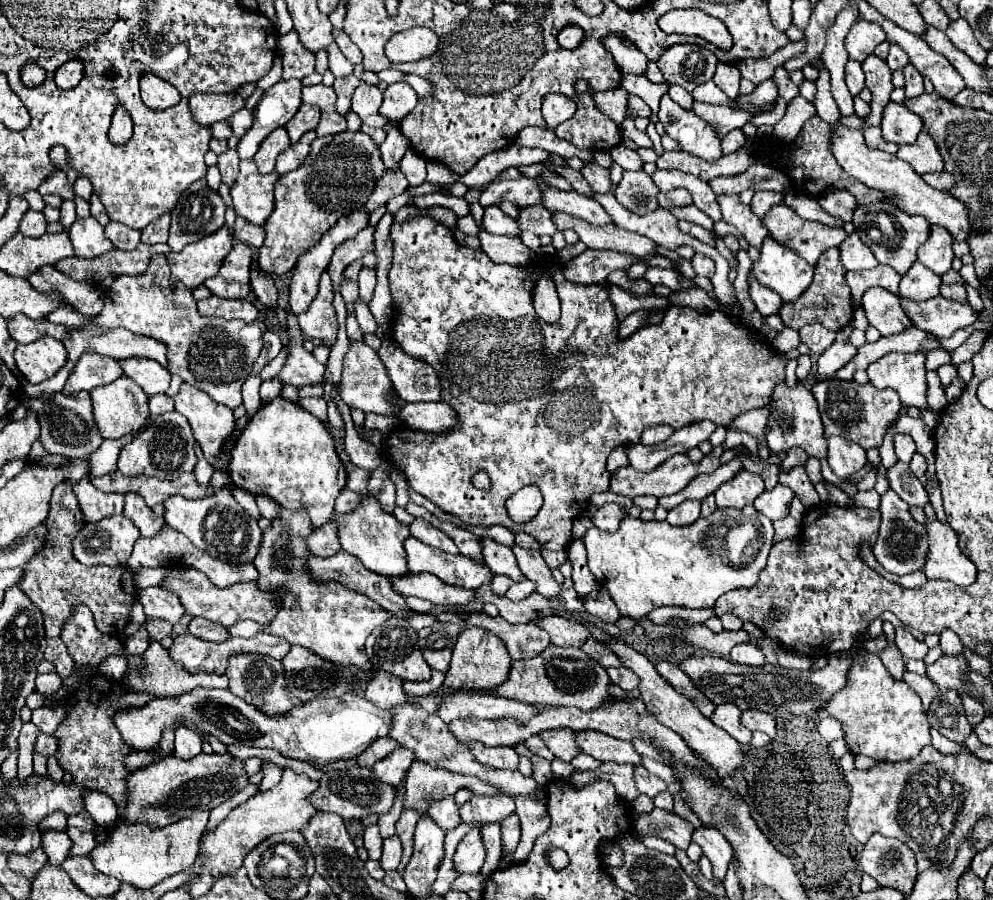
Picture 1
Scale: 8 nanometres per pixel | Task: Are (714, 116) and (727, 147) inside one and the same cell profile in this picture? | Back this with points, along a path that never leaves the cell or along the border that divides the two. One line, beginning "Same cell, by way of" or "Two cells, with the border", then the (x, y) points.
Two cells, with the border (720, 141), (724, 139), (724, 137), (726, 137), (726, 135), (728, 135), (730, 131), (736, 129), (742, 130)

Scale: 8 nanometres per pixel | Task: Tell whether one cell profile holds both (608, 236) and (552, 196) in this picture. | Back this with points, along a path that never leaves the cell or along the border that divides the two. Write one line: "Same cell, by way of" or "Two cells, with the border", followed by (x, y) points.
Two cells, with the border (553, 214), (563, 211), (592, 225), (606, 226), (613, 224)

